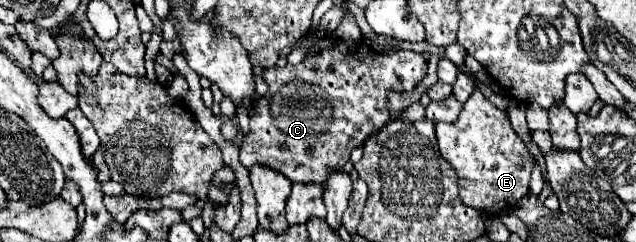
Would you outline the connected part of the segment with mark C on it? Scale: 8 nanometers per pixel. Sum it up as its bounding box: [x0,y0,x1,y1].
[241,42,427,182]

